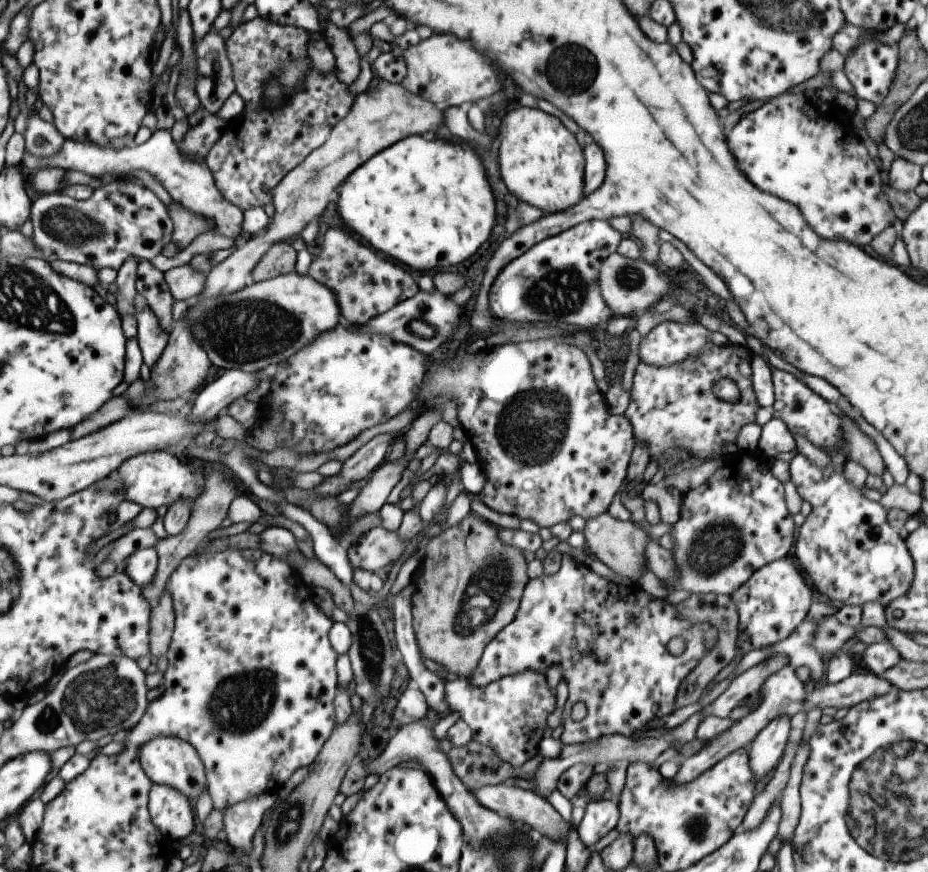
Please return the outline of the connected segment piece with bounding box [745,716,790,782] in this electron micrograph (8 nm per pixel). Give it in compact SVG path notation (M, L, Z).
M777 716L770 720L745 748L749 770L753 772L755 782L777 766L789 736L789 718L790 716Z

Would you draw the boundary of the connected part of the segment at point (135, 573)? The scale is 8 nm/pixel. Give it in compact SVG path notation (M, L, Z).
M154 547L137 548L125 560L125 573L140 589L151 584L155 574L158 556Z

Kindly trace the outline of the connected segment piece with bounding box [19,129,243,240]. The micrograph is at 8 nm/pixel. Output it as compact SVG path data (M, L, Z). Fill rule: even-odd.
M157 129L151 133L151 136L143 143L134 145L133 147L125 148L101 148L95 144L79 144L73 140L64 139L61 144L61 150L53 156L47 158L37 158L24 152L22 154L19 167L29 168L29 170L39 170L45 167L57 167L64 170L75 170L85 173L92 177L101 177L105 174L111 174L119 177L129 177L129 172L137 172L143 170L147 174L151 174L159 180L161 186L164 187L165 192L169 194L172 200L179 206L183 206L185 210L189 210L195 216L205 216L211 222L211 230L215 234L227 236L235 240L239 235L242 235L241 222L242 210L237 206L229 204L219 194L219 190L215 188L211 172L207 165L203 163L185 160L177 146L174 143L175 135L167 129Z

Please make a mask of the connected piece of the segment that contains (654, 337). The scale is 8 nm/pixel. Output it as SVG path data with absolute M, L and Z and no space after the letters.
M663 321L654 326L638 343L638 360L653 366L673 366L685 358L697 358L707 350L710 340L709 330L699 321L681 324L674 321Z

